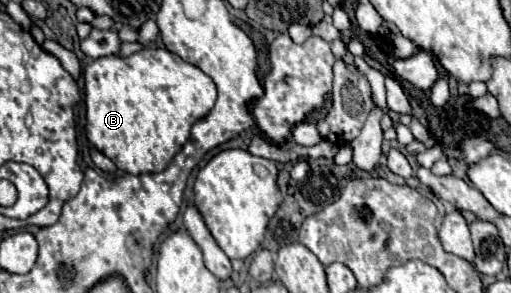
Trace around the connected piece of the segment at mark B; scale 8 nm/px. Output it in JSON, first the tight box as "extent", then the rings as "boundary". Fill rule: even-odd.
{"extent":[85,47,217,175],"boundary":[[[149,47],[133,55],[111,55],[101,57],[85,65],[85,109],[87,109],[87,139],[109,157],[117,169],[141,175],[141,173],[159,173],[163,171],[171,159],[175,157],[175,149],[183,147],[189,139],[191,125],[209,115],[215,105],[217,89],[209,75],[205,75],[199,67],[183,61],[179,55]]]}

